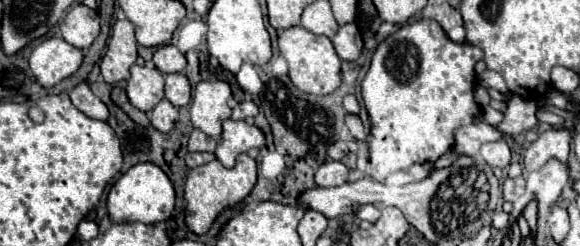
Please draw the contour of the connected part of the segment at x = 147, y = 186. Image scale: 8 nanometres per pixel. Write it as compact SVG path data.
M135 164L129 168L109 190L107 194L107 212L113 222L143 222L143 224L157 224L167 220L173 212L175 204L175 190L167 174L151 164Z

